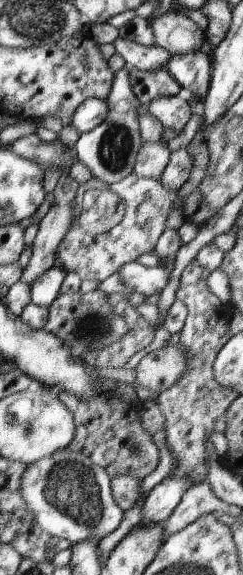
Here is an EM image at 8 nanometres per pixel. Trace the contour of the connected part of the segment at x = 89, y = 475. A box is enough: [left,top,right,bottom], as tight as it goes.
[20,448,123,546]

